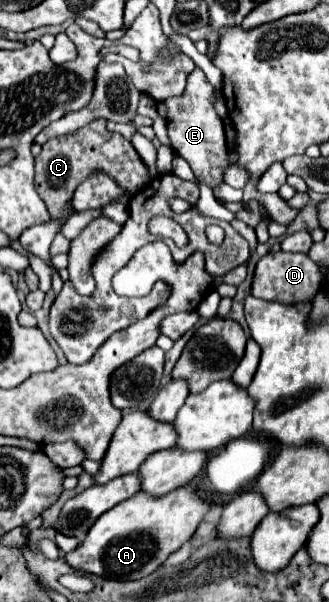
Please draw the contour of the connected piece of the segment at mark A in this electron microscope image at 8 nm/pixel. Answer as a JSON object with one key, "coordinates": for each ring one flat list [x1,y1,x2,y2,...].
{"coordinates":[[183,486,167,496,153,498,145,492,137,492,131,500,117,504,91,526,85,540,69,554,65,562,81,572,95,574,101,578,115,580,139,580,155,572,171,552,185,544,195,528,199,526,203,514,211,508,211,502,199,498,193,486]]}

